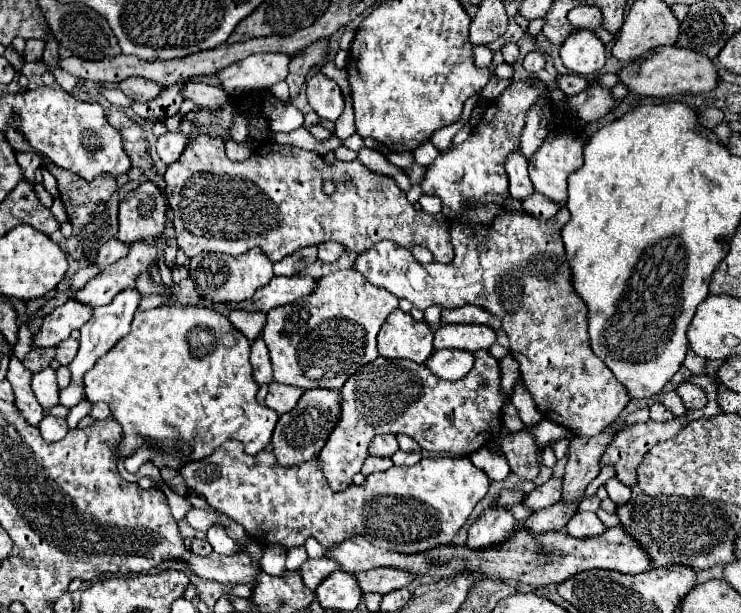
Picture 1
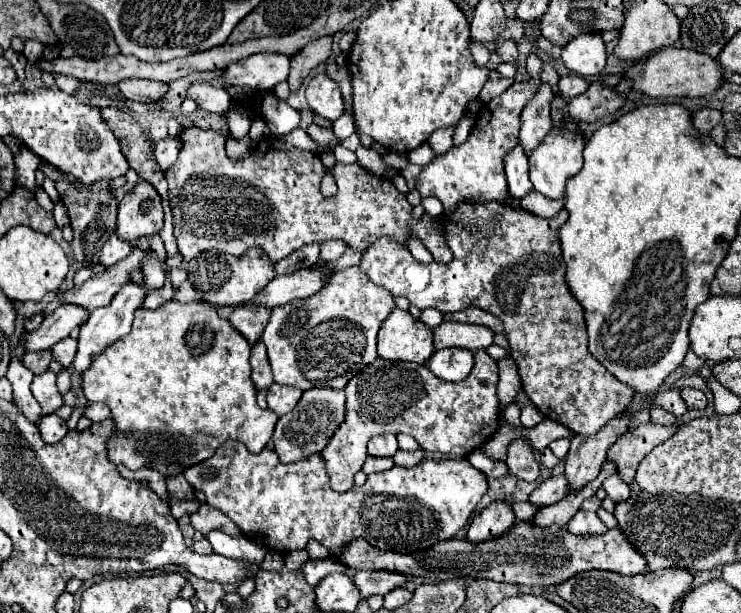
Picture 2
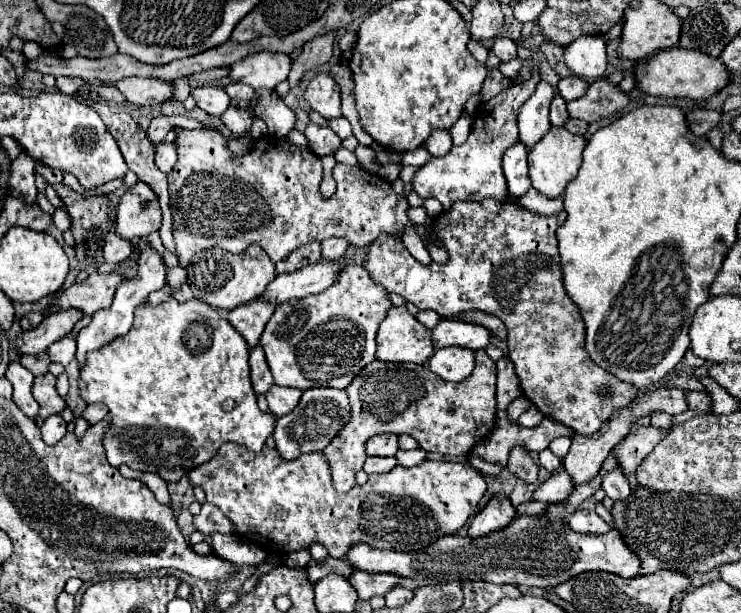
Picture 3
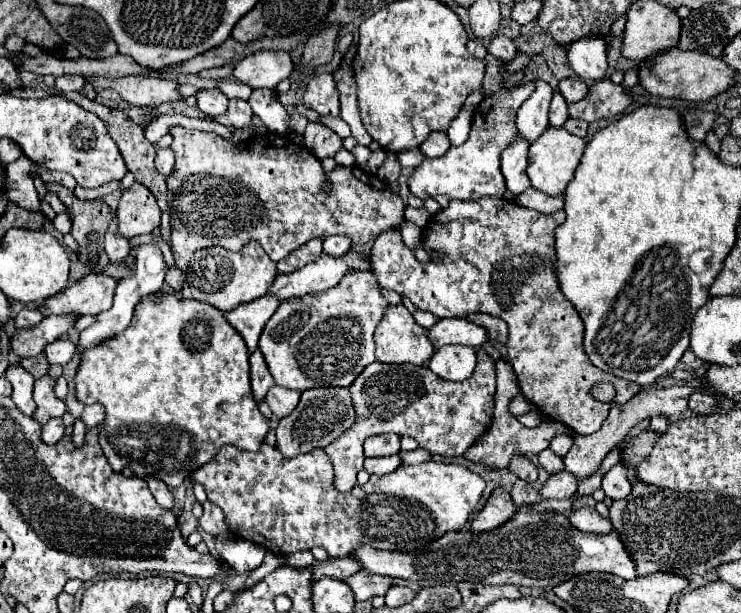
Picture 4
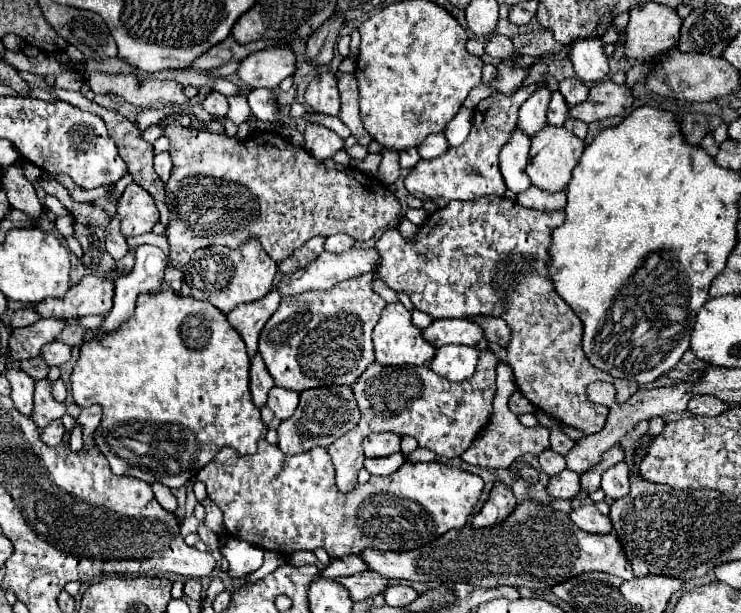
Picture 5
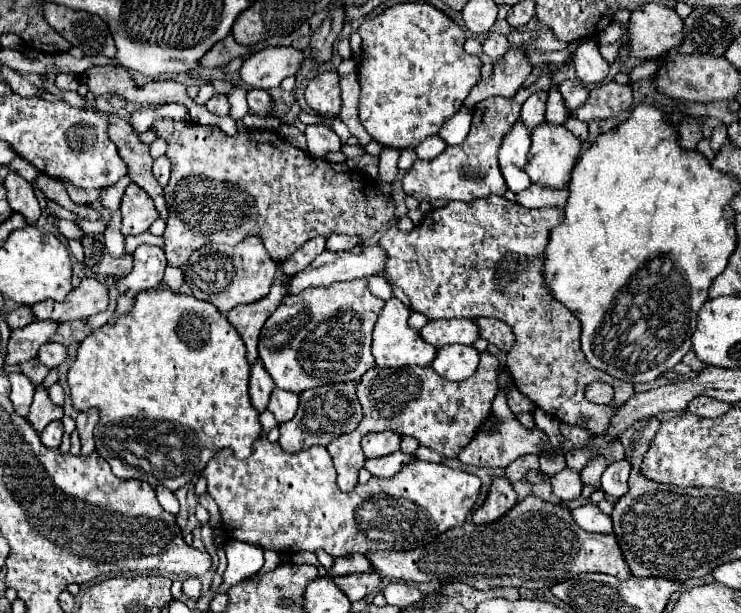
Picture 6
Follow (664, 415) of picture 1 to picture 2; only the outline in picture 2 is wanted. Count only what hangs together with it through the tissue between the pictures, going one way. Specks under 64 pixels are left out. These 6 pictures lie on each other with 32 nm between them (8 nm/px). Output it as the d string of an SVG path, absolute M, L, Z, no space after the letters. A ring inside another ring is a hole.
M652 408L650 416L652 416L654 424L662 424L662 426L670 426L670 424L676 422L676 418L670 412L664 412L662 408Z

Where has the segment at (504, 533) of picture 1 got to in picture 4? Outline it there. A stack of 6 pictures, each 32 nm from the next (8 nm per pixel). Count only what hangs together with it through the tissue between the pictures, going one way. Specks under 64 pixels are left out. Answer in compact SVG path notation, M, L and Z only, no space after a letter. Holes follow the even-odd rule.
M496 488L488 498L488 502L484 504L484 508L474 516L472 532L484 532L490 528L494 530L500 524L504 524L514 512L516 512L516 504L512 496L506 490Z

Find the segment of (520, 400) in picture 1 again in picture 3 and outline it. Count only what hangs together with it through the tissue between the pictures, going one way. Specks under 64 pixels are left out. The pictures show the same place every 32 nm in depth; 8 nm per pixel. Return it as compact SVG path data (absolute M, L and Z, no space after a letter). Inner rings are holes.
M532 408L532 410L528 410L528 412L524 412L524 414L520 416L520 424L522 424L522 426L538 426L538 424L542 422L542 418L544 418L544 416L542 416L538 410Z

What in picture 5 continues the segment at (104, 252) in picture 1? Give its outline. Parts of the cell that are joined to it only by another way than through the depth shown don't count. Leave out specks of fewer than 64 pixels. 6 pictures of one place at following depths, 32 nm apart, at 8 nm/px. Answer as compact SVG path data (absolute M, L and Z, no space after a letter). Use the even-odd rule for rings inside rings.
M118 214L112 216L108 228L104 230L104 236L106 236L106 250L114 260L120 260L120 258L124 258L128 254L126 238L120 234L120 218L118 218Z

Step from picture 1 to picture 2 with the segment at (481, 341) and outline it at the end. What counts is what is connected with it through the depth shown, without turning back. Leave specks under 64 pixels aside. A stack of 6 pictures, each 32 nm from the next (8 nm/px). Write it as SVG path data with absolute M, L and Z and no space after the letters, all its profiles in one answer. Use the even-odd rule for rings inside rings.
M442 322L434 328L434 348L468 348L472 352L488 348L492 344L494 332L478 324L462 322Z

